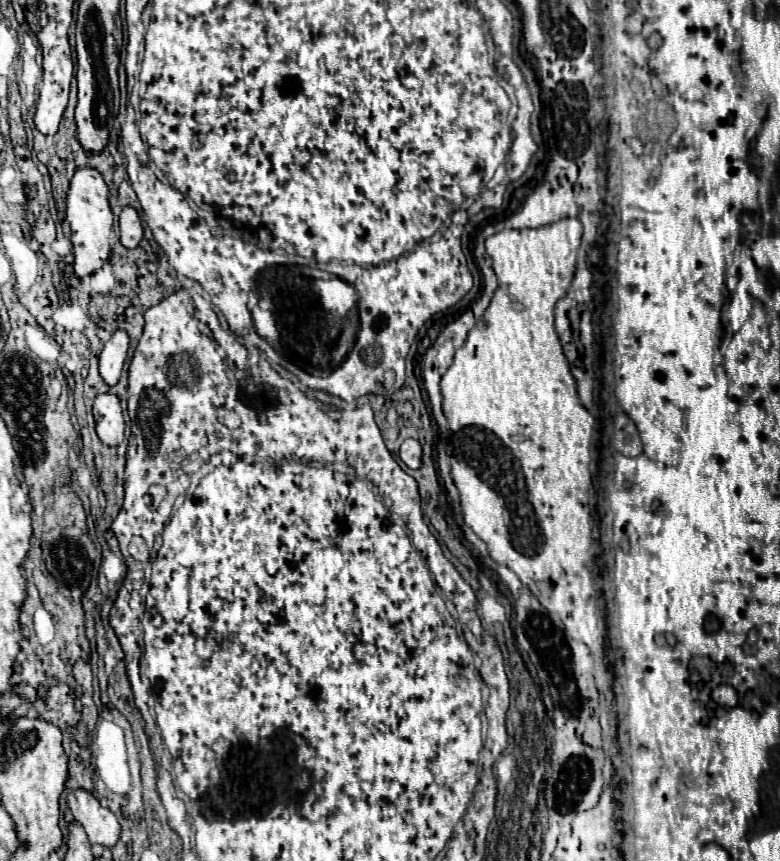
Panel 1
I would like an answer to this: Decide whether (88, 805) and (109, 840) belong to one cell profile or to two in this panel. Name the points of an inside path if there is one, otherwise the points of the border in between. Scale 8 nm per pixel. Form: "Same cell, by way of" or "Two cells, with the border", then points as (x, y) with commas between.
Same cell, by way of (99, 822)

